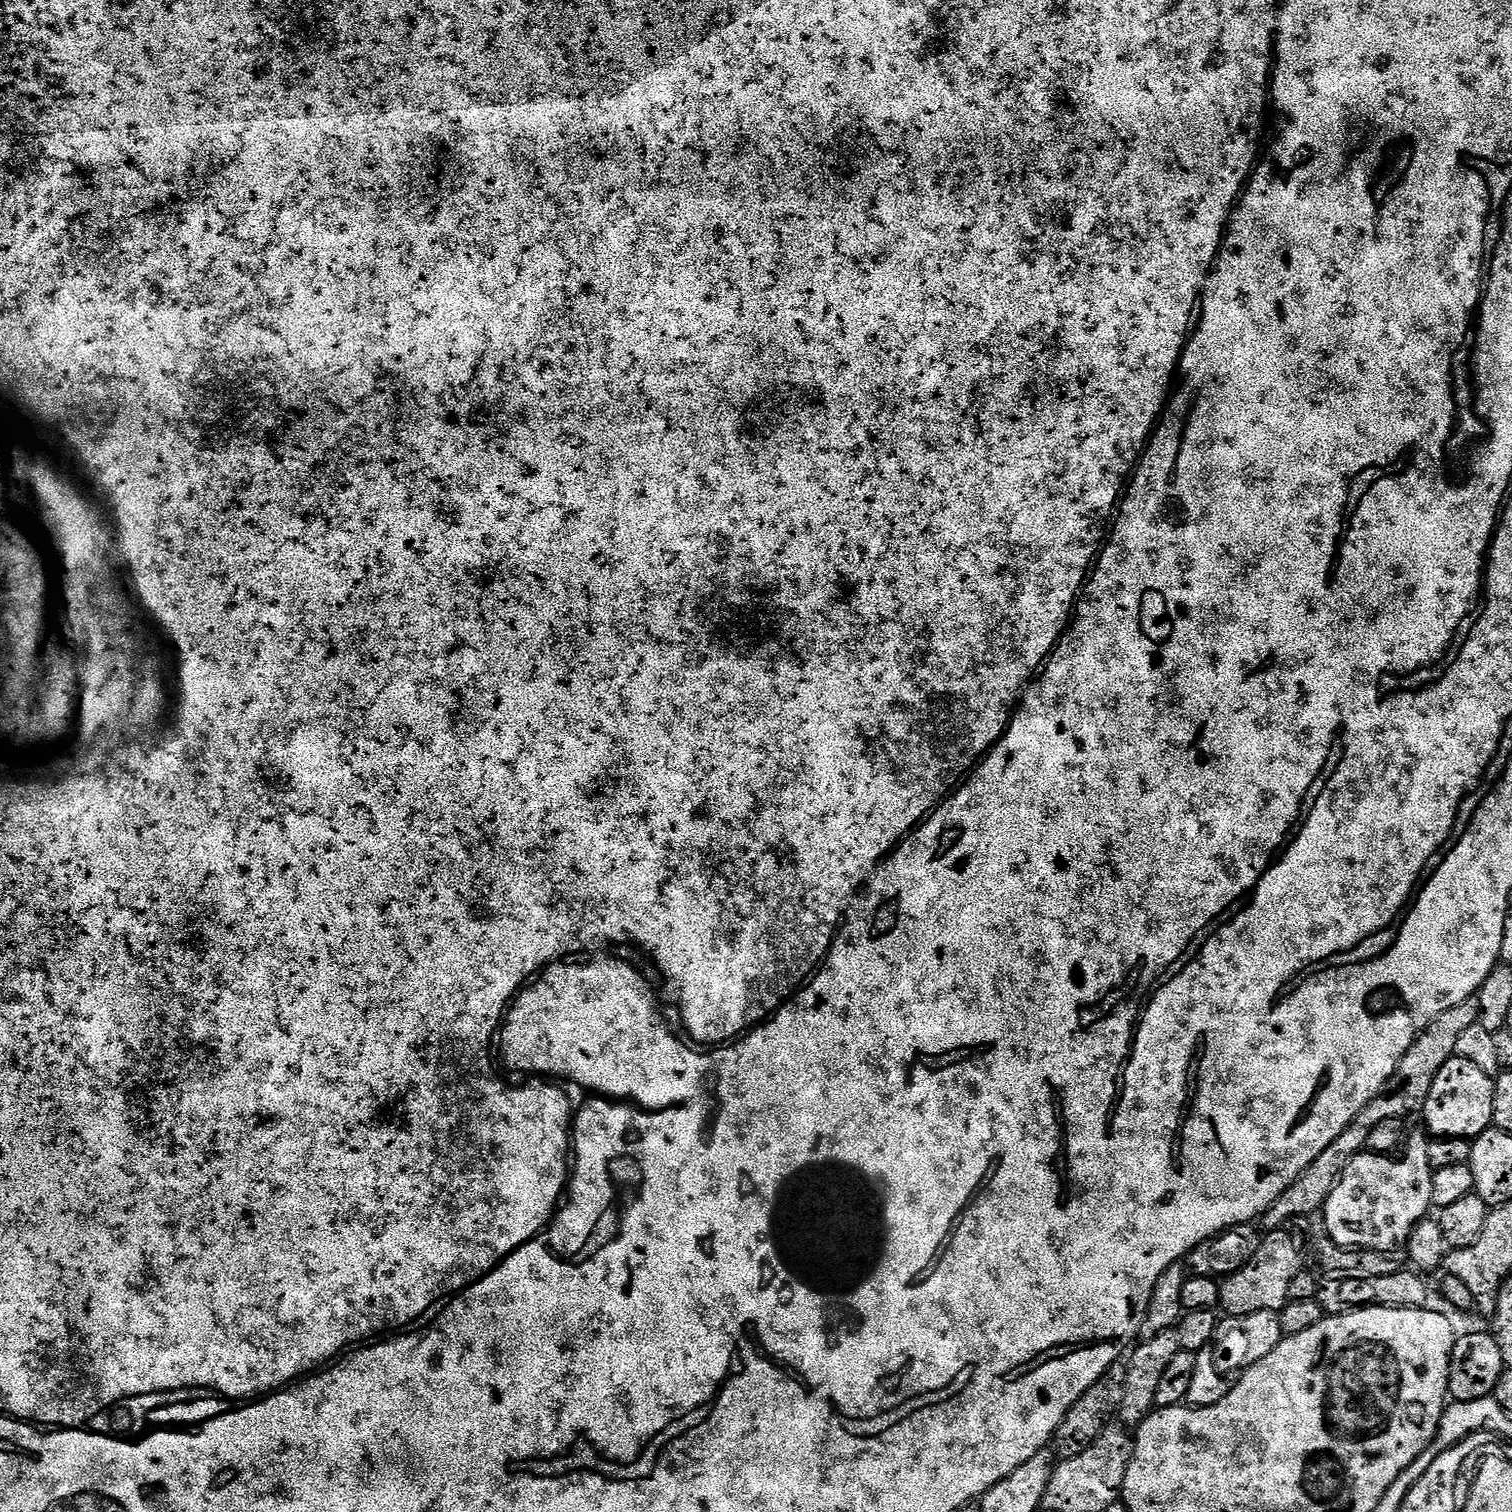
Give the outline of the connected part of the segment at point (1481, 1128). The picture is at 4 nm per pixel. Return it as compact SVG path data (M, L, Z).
M1453 1056L1450 1062L1446 1062L1446 1066L1442 1066L1438 1078L1434 1078L1434 1087L1430 1089L1430 1098L1426 1098L1424 1103L1422 1119L1424 1119L1425 1125L1423 1124L1423 1127L1436 1138L1442 1136L1467 1136L1469 1138L1481 1136L1487 1128L1493 1127L1495 1085L1495 1079L1482 1074L1482 1070L1478 1070L1478 1066L1474 1066L1474 1062L1466 1062L1466 1058Z

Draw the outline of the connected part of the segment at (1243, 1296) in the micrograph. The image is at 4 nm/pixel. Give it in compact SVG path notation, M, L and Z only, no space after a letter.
M1282 1227L1277 1232L1267 1233L1261 1239L1258 1254L1254 1254L1254 1258L1250 1258L1250 1262L1246 1262L1242 1270L1219 1281L1220 1308L1225 1317L1245 1316L1259 1312L1279 1314L1288 1305L1290 1281L1294 1279L1294 1274L1298 1274L1305 1267L1304 1260L1300 1257L1300 1248L1288 1231L1287 1227Z

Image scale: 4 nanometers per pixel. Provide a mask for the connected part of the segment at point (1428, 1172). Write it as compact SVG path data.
M1419 1130L1407 1137L1406 1151L1401 1160L1392 1160L1391 1155L1377 1154L1367 1150L1355 1156L1346 1166L1344 1175L1340 1177L1338 1186L1334 1186L1334 1194L1326 1202L1322 1213L1322 1223L1334 1242L1343 1248L1365 1248L1375 1252L1395 1253L1395 1248L1403 1249L1412 1237L1413 1230L1419 1226L1433 1211L1432 1174L1430 1154L1428 1153L1429 1133Z

